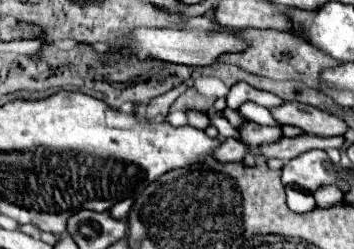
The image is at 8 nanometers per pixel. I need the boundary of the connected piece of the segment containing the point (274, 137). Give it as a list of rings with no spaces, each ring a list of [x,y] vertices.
[[[253,121],[245,123],[241,129],[239,129],[241,137],[245,143],[249,143],[251,147],[257,147],[257,145],[271,145],[275,141],[279,141],[283,137],[281,129],[279,127],[261,127]]]

